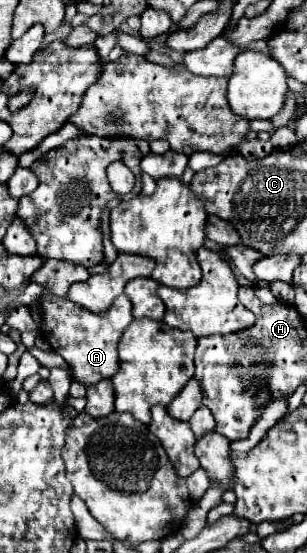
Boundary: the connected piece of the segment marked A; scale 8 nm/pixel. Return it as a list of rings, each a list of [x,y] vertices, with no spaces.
[[[126,294],[118,296],[118,300],[114,300],[106,312],[102,312],[102,316],[86,312],[86,308],[74,304],[72,300],[66,300],[66,296],[46,296],[46,300],[42,300],[42,312],[42,336],[66,360],[66,364],[72,366],[70,374],[74,382],[90,386],[112,378],[118,372],[118,342],[122,332],[132,322],[132,304]]]

